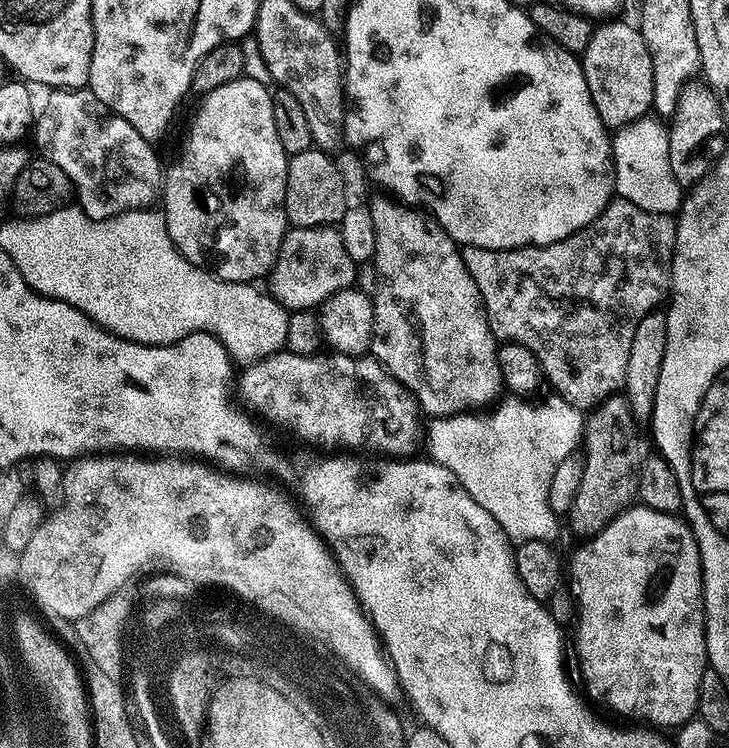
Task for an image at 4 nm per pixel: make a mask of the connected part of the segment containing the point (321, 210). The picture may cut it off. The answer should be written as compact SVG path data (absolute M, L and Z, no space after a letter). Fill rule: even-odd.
M313 146L288 157L288 178L284 209L293 228L326 228L339 225L350 207L344 176L327 151Z

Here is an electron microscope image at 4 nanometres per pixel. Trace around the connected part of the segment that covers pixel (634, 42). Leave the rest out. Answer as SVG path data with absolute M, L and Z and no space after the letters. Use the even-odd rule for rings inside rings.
M609 19L607 22L604 22L604 23L609 22L609 24L604 24L601 26L601 28L600 28L600 25L593 27L592 37L590 38L590 46L586 46L586 50L584 51L584 53L582 53L582 63L584 65L584 73L586 74L586 86L590 86L590 98L594 98L594 106L598 110L598 118L602 118L602 122L604 123L605 128L609 130L615 130L618 128L625 128L627 124L632 124L635 120L641 120L644 116L649 115L649 113L653 111L652 99L654 98L654 62L650 58L650 50L646 46L646 42L644 41L644 36L642 35L642 33L639 30L639 27L637 27L635 23L623 24L623 22L620 20L612 20L612 21L611 20L612 19Z

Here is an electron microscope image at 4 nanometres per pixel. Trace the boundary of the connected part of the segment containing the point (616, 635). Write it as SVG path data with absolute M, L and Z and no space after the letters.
M633 506L618 514L596 536L580 542L572 561L567 561L566 576L570 581L570 591L574 601L574 625L576 624L576 664L580 667L580 676L584 679L583 691L588 691L587 699L593 705L605 704L612 712L620 716L629 716L632 720L645 720L653 729L679 729L696 716L698 706L698 686L702 674L709 667L706 630L704 629L704 571L700 565L700 551L696 535L679 515L669 512L650 510L643 506Z

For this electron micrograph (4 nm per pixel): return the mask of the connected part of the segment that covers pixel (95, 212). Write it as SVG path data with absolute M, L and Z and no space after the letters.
M89 88L53 89L34 122L36 142L49 160L72 182L79 208L92 221L104 221L124 212L141 211L151 207L157 197L148 192L161 193L164 168L160 166L151 141L142 138L138 130L121 116L114 115Z

